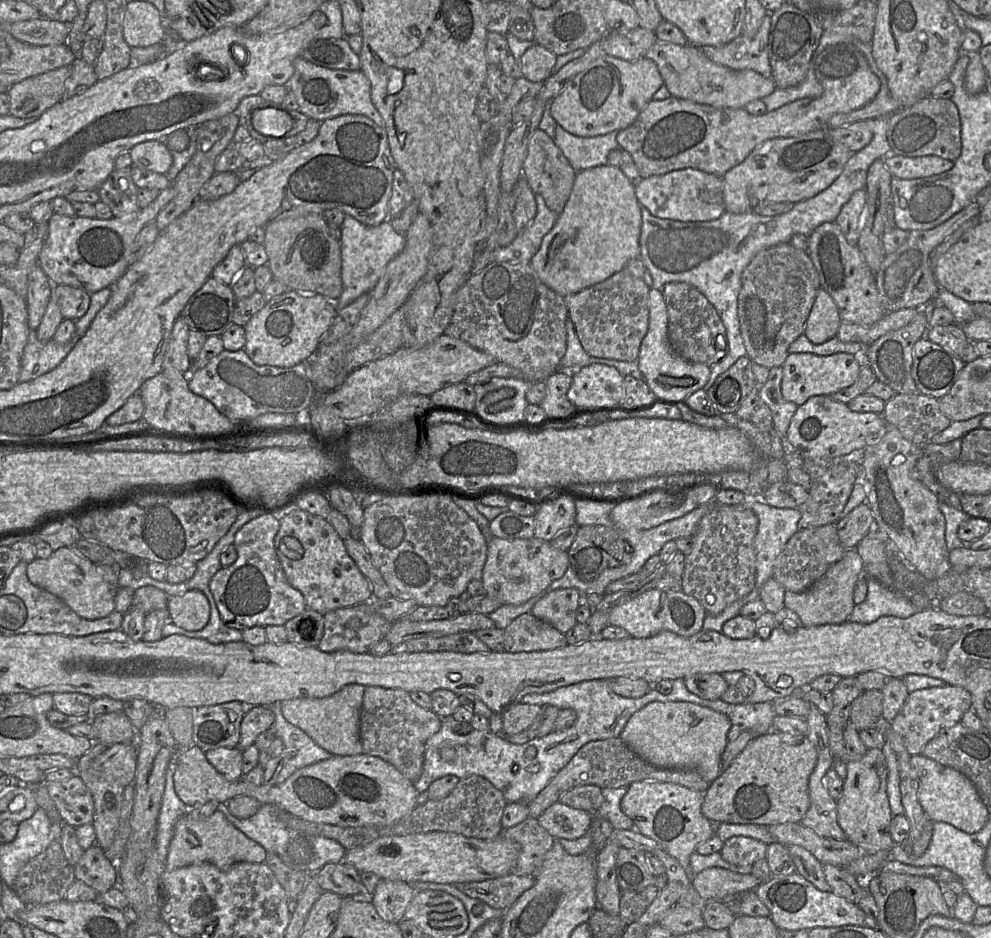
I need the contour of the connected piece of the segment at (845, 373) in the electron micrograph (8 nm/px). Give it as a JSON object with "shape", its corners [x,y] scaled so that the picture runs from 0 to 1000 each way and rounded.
{"shape":[[[797,376],[790,392],[788,409],[789,422],[804,433],[811,431],[817,423],[840,421],[861,410],[867,402],[869,388],[863,378],[844,376],[826,380],[818,376]]]}

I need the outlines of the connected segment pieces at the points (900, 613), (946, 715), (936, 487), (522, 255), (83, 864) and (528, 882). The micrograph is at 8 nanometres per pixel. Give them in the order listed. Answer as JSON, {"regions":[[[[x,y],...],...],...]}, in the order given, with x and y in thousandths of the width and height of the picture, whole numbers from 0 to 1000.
{"regions":[[[[876,615],[875,635],[870,643],[863,645],[855,662],[877,665],[890,657],[916,659],[929,650],[884,616]]],[[[954,730],[927,735],[917,739],[913,751],[898,771],[901,779],[908,783],[913,791],[917,804],[929,805],[934,793],[941,788],[948,779],[970,770],[972,761],[981,755],[980,739],[970,731]]],[[[971,466],[953,473],[937,471],[930,475],[930,486],[924,496],[928,512],[947,530],[948,535],[968,544],[971,544],[971,538],[967,527],[951,518],[943,504],[950,496],[968,490],[970,477]]],[[[539,207],[542,226],[538,236],[518,258],[510,263],[502,263],[495,271],[495,279],[518,281],[534,280],[545,264],[548,253],[557,244],[563,229],[556,225],[545,207]]],[[[97,900],[84,908],[75,923],[75,933],[76,939],[84,940],[99,953],[119,945],[117,920],[109,917]]],[[[536,933],[510,934],[484,940],[460,941],[461,947],[475,957],[480,957],[496,968],[512,970],[522,958],[540,942]]]]}

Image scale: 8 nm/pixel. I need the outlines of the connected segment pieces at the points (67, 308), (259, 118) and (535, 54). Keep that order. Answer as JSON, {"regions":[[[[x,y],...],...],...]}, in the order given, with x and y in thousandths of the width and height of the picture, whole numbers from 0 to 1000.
{"regions":[[[[53,304],[55,318],[64,340],[77,342],[86,336],[91,325],[92,313],[71,304]]],[[[281,113],[257,116],[253,120],[256,138],[266,145],[286,146],[295,136],[291,117]]],[[[545,47],[533,51],[525,62],[527,82],[536,87],[550,87],[557,79],[562,59]]]]}

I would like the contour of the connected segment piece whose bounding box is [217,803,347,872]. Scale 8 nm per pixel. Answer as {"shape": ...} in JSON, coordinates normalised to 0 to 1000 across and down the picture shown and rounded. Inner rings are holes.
{"shape":[[[221,856],[219,864],[225,867],[238,884],[262,900],[270,909],[282,913],[289,922],[296,926],[319,930],[329,921],[345,919],[350,907],[346,901],[336,894],[310,891],[294,885],[286,876],[286,867],[291,866],[274,856],[263,857],[260,865],[249,873],[235,870],[227,856]]]}

